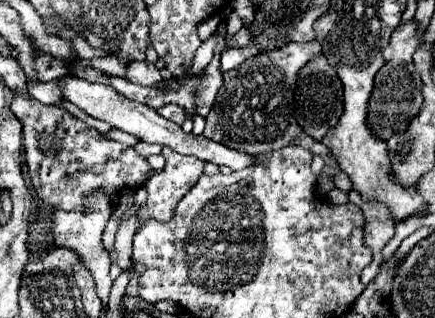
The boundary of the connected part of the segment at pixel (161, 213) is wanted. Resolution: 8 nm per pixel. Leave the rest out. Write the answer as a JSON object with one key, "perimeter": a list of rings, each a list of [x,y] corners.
{"perimeter":[[[163,147],[161,155],[165,157],[165,167],[163,167],[163,171],[159,171],[157,175],[153,175],[151,179],[147,179],[147,183],[145,183],[147,199],[145,199],[143,207],[135,209],[135,205],[129,205],[127,211],[121,215],[119,223],[125,223],[131,215],[137,215],[137,219],[139,219],[139,227],[137,227],[137,229],[141,229],[143,223],[147,223],[147,221],[151,221],[151,219],[155,219],[155,221],[171,221],[171,215],[173,215],[177,203],[183,199],[183,195],[185,195],[185,193],[197,183],[197,179],[203,175],[205,163],[199,161],[199,159],[183,157],[183,155],[175,153],[175,151],[169,149],[169,147]]]}

